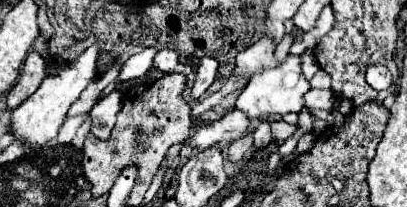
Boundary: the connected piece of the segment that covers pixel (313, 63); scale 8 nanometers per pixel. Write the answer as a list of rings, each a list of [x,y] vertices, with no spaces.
[[[305,51],[301,55],[301,68],[307,80],[311,80],[315,73],[320,69],[312,51]]]

